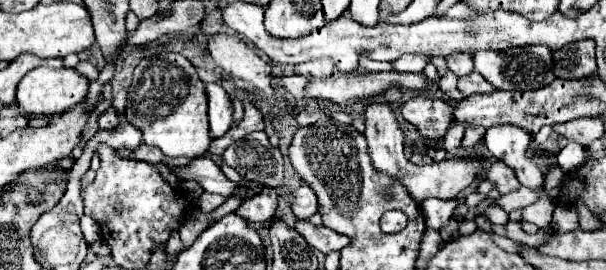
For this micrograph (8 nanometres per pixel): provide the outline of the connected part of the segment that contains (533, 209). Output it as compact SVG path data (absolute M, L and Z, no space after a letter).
M542 192L540 200L536 204L530 204L522 210L522 222L532 222L538 228L546 228L546 226L550 226L554 208L556 208L556 204Z

